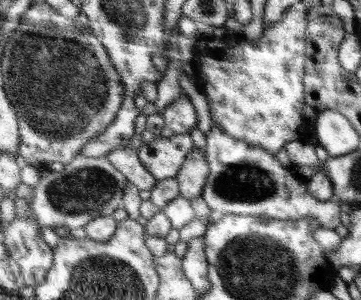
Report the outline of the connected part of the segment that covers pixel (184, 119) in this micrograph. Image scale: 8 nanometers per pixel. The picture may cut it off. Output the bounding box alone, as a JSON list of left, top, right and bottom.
[160,95,197,138]

